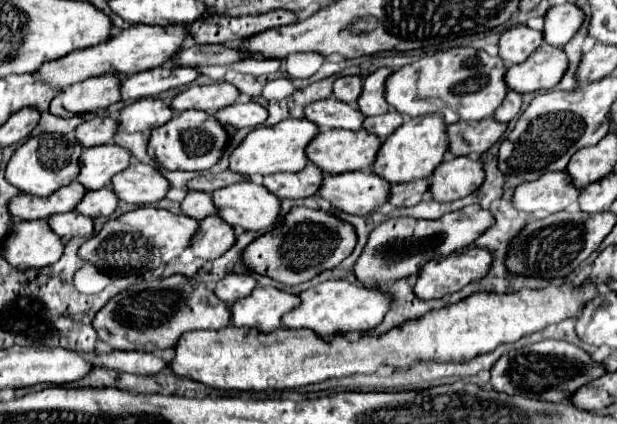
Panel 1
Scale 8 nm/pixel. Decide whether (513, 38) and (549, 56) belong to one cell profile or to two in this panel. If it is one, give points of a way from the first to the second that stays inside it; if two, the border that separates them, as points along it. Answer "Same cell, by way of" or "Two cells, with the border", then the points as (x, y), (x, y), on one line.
Two cells, with the border (508, 67), (523, 63), (532, 53), (534, 53), (534, 51), (537, 51), (538, 47), (541, 47), (542, 43), (544, 42)

